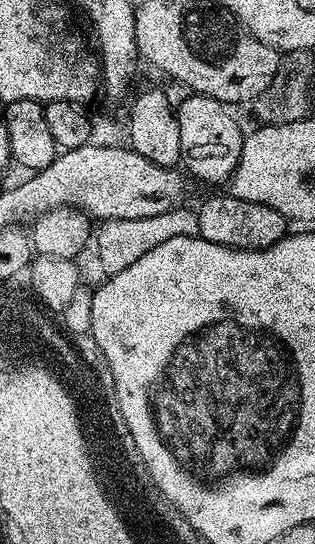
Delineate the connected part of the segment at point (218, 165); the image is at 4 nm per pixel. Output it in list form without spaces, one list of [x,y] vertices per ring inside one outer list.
[[[198,94],[188,95],[188,100],[178,101],[177,115],[181,126],[181,154],[179,159],[188,173],[192,172],[207,184],[230,181],[243,153],[245,132],[231,117],[232,109],[219,100]]]

